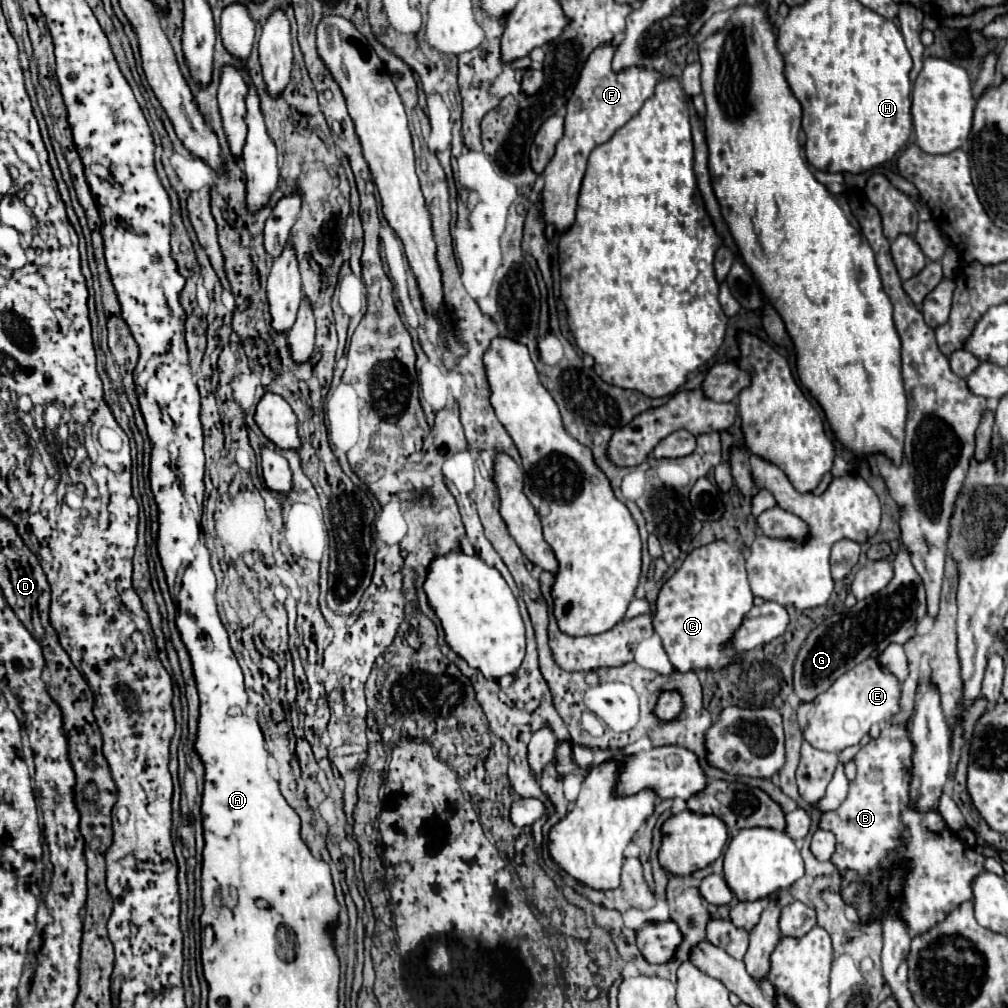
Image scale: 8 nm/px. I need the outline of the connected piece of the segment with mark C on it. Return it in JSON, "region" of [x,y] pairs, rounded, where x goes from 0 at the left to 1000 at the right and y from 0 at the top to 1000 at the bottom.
{"region":[[[706,537],[698,543],[688,545],[677,559],[677,563],[657,580],[653,594],[651,594],[651,604],[649,604],[649,626],[657,634],[657,642],[675,668],[687,666],[687,664],[714,664],[722,660],[724,656],[730,656],[728,650],[718,642],[720,634],[724,634],[730,624],[734,622],[738,610],[746,604],[746,586],[742,580],[742,570],[738,563],[738,551],[734,545],[722,541],[720,537]]]}

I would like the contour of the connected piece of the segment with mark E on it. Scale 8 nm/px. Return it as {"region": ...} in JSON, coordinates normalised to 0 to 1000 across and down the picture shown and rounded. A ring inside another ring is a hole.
{"region":[[[863,652],[861,656],[849,660],[849,664],[841,666],[833,672],[821,688],[815,688],[806,695],[806,699],[792,701],[792,715],[798,733],[810,743],[835,747],[839,741],[853,737],[853,733],[863,725],[867,717],[875,717],[891,707],[893,693],[893,678],[887,670],[875,668],[871,652]]]}

